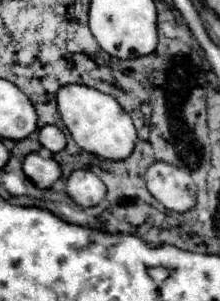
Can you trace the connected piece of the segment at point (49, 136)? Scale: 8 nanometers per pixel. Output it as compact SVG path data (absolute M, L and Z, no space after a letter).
M43 126L39 130L39 142L41 146L45 146L47 150L51 150L53 154L55 152L61 152L65 148L65 134L57 128L57 126Z

